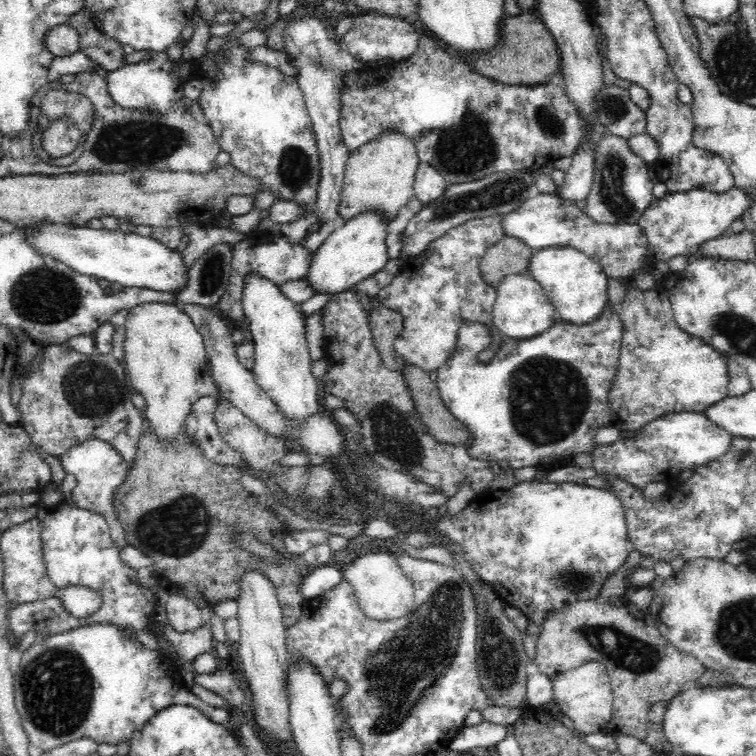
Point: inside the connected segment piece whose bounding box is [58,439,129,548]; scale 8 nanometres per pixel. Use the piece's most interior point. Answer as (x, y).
(99, 469)

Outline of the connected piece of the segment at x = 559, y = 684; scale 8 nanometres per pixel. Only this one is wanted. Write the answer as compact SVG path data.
M586 662L579 668L560 672L553 680L553 701L564 715L573 720L575 730L581 736L604 733L612 718L614 692L611 675L601 663L596 662Z

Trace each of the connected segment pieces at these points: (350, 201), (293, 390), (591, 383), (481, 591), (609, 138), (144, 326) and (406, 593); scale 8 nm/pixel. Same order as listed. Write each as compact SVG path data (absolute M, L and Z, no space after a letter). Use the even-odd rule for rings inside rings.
M401 132L382 133L375 140L352 151L346 162L338 208L342 220L351 220L352 217L367 210L382 210L382 213L386 213L386 217L396 219L401 208L414 196L415 174L421 162L417 154L414 142L404 137Z
M248 273L244 277L244 288L242 291L242 304L246 318L250 320L250 334L254 343L253 372L255 381L262 390L277 405L282 416L288 416L290 421L306 421L308 416L318 412L318 386L311 368L312 358L308 353L308 340L306 340L306 321L301 312L298 312L296 303L290 302L274 282L262 277L260 273Z
M607 304L602 314L588 324L568 324L568 321L558 319L538 336L526 340L514 340L509 336L503 338L502 348L498 349L494 358L482 361L478 357L483 342L482 332L479 329L463 331L454 354L434 374L445 407L454 418L466 425L473 436L466 448L467 453L473 459L506 460L513 469L524 466L563 467L572 463L575 454L593 453L598 447L594 441L596 432L613 422L608 392L618 370L622 342L622 321L617 308Z
M483 580L483 585L479 589L472 589L474 602L478 613L478 639L477 639L477 664L479 665L480 682L483 692L488 697L490 706L508 706L510 708L522 706L525 703L526 684L528 672L531 670L528 656L523 645L523 633L514 627L514 621L510 620L504 613L506 604L498 596L498 590L493 585L487 584Z
M604 132L595 147L595 176L586 198L586 215L602 224L635 224L655 200L649 166L630 151L628 139Z
M147 301L136 304L129 310L125 320L125 345L122 364L126 366L126 374L130 376L132 386L146 400L143 416L150 424L151 431L159 440L172 440L178 436L178 429L183 428L191 406L201 396L214 396L221 399L220 388L211 377L209 361L206 356L204 336L196 324L185 313L184 307L168 304L166 301Z
M375 551L355 554L341 566L341 575L354 589L355 598L370 619L396 620L416 607L416 592L412 581L404 574L392 553Z

